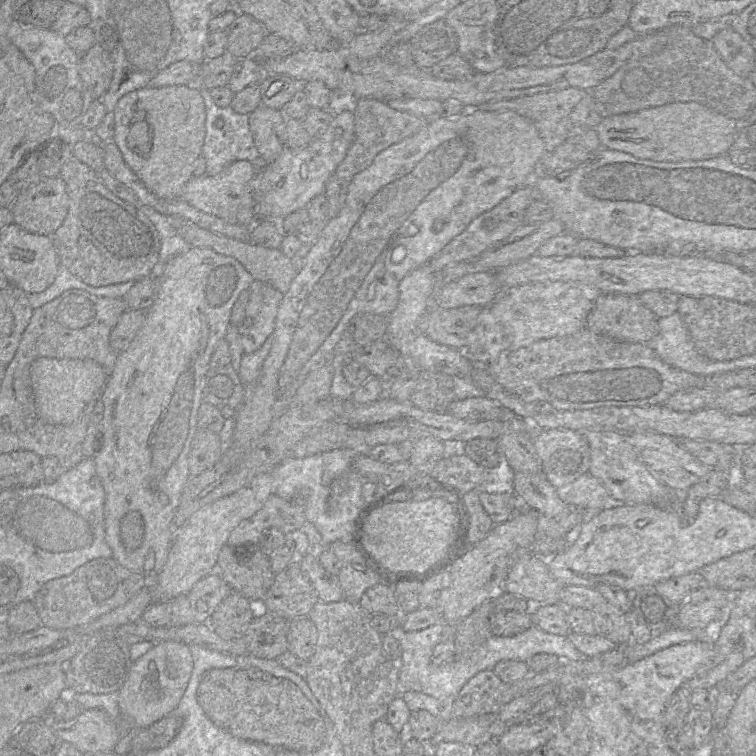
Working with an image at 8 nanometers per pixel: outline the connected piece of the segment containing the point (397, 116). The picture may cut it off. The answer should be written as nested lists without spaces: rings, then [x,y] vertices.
[[[360,98],[353,104],[355,131],[352,145],[343,161],[325,184],[324,195],[328,201],[328,218],[338,215],[345,204],[348,186],[352,178],[371,165],[378,153],[389,146],[417,133],[425,123],[418,116],[398,111],[390,107],[386,101],[373,98]]]

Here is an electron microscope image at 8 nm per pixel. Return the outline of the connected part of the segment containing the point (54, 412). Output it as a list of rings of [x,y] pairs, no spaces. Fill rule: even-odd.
[[[48,357],[38,358],[31,364],[30,378],[38,415],[55,425],[75,423],[91,400],[100,399],[107,381],[104,369],[93,360]]]

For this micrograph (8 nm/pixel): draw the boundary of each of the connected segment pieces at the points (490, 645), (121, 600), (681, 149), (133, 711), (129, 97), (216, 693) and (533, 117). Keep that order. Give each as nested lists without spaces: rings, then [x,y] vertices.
[[[437,623],[423,630],[407,632],[397,626],[385,635],[396,639],[402,649],[399,667],[398,696],[409,691],[416,691],[432,696],[436,699],[459,694],[463,686],[477,673],[484,670],[493,670],[495,665],[503,660],[526,662],[531,657],[546,653],[554,654],[563,661],[580,661],[589,656],[581,653],[570,641],[568,635],[561,636],[545,632],[537,626],[532,626],[515,636],[491,635],[486,642],[466,658],[457,658],[442,666],[432,663],[432,653],[437,644],[454,639],[455,623]]]
[[[112,557],[87,562],[73,573],[46,582],[33,600],[42,625],[55,630],[70,629],[89,623],[122,606],[146,586],[143,572],[131,571]]]
[[[673,102],[636,112],[603,118],[595,127],[601,146],[656,162],[707,160],[732,149],[738,121],[698,102]]]
[[[176,641],[155,642],[144,655],[132,662],[127,678],[118,691],[123,734],[144,729],[171,713],[180,702],[193,668],[190,646]]]
[[[196,85],[145,87],[123,96],[114,110],[113,142],[124,161],[155,195],[181,198],[183,186],[193,177],[195,162],[202,154],[206,109]]]
[[[251,665],[207,671],[198,686],[197,698],[216,726],[242,740],[311,753],[319,750],[326,739],[322,715],[294,682]]]
[[[567,88],[560,91],[542,92],[513,99],[491,101],[480,105],[478,108],[485,111],[514,111],[531,120],[544,142],[545,151],[549,153],[566,142],[568,132],[573,125],[571,122],[571,114],[585,94],[585,90]]]

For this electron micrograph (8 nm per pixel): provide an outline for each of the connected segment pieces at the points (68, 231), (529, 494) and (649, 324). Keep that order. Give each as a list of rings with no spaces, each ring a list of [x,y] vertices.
[[[71,157],[63,165],[59,177],[67,185],[69,211],[62,225],[51,235],[59,261],[71,274],[93,287],[139,281],[155,276],[158,271],[160,236],[149,218],[137,207],[116,197],[102,182],[98,172]]]
[[[515,472],[513,487],[520,501],[546,517],[566,516],[573,509],[561,500],[542,473]]]
[[[601,294],[587,317],[586,328],[616,340],[646,344],[658,331],[658,318],[636,295]]]

